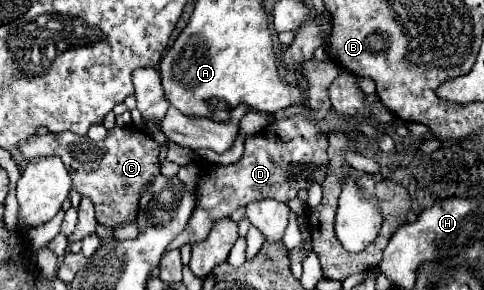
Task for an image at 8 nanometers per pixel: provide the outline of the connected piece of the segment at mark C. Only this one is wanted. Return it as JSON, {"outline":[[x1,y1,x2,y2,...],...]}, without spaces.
{"outline":[[114,126,106,134,106,138,98,142,90,140,88,136,76,136,72,132,34,136,20,144,20,152,24,154,26,160,42,156,60,156,72,174,74,188,94,202,96,220,110,228,122,222,136,220,140,192,144,190,146,184,154,180,154,176,160,174,158,162,160,144,134,126,128,128]]}

